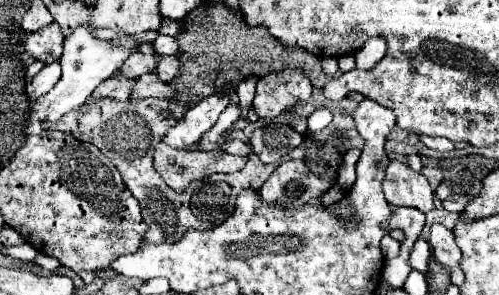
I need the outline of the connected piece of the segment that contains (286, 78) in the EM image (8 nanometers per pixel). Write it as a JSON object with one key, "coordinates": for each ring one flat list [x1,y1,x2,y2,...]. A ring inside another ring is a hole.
{"coordinates":[[287,68,285,72,271,72,257,82,253,108,261,118,275,118,287,108,307,102,311,84,301,68]]}

